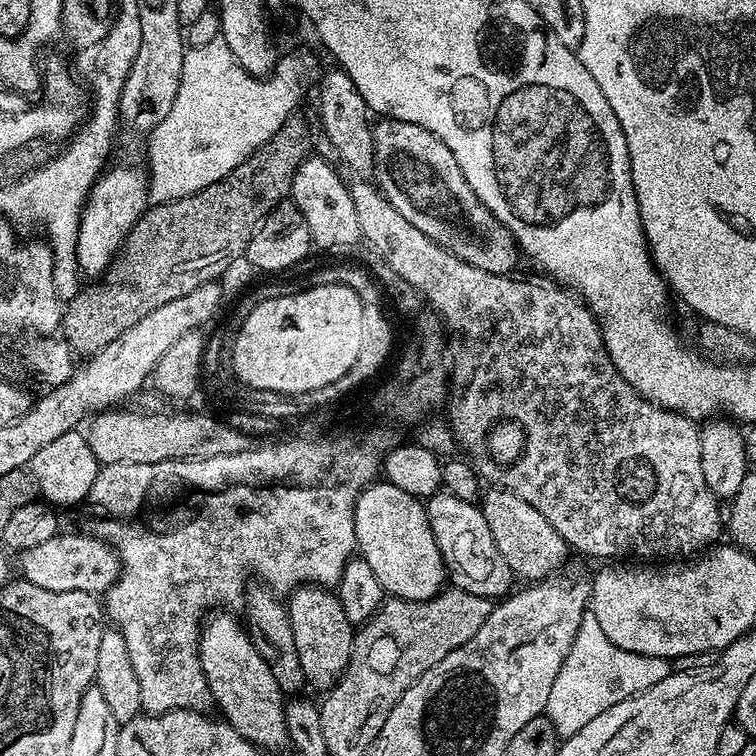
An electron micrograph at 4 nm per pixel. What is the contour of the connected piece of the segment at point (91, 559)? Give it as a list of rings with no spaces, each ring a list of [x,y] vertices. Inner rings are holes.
[[[66,532],[50,538],[50,542],[42,542],[39,546],[30,546],[30,550],[19,552],[14,560],[15,567],[16,564],[20,567],[19,575],[34,586],[42,586],[42,590],[107,593],[109,586],[120,577],[121,570],[120,557],[112,545],[92,534],[75,536],[72,532]]]

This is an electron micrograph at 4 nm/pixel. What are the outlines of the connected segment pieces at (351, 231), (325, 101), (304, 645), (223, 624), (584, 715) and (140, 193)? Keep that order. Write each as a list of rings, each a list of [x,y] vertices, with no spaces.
[[[309,155],[298,166],[292,179],[291,203],[306,218],[310,226],[312,243],[319,248],[348,248],[361,243],[358,213],[354,210],[354,198],[350,198],[348,184],[320,156]]]
[[[333,68],[326,73],[318,88],[318,110],[322,128],[345,164],[358,176],[369,175],[375,167],[375,152],[373,150],[373,136],[368,107],[365,99],[358,94],[357,87],[343,69]]]
[[[301,586],[287,597],[286,607],[305,681],[321,690],[334,687],[352,657],[354,635],[354,625],[346,618],[346,610],[342,610],[339,595],[324,586]]]
[[[232,614],[213,616],[216,617],[212,621],[209,619],[200,630],[200,665],[206,674],[215,707],[220,707],[219,715],[257,748],[271,750],[287,745],[289,737],[284,717],[286,696],[278,682],[274,682],[270,666],[262,662],[262,654],[258,654],[241,621],[239,624]]]
[[[585,611],[570,653],[554,678],[553,689],[547,698],[545,716],[559,737],[573,736],[610,706],[616,706],[618,702],[658,685],[672,671],[670,664],[667,657],[643,655],[614,646],[610,638],[606,638],[592,611]]]
[[[124,148],[116,165],[105,167],[84,203],[80,215],[76,266],[85,277],[99,278],[111,266],[116,253],[124,244],[130,230],[138,222],[145,208],[149,207],[148,170],[145,157],[136,148]]]

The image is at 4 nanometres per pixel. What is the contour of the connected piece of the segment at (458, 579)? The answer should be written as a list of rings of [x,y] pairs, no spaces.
[[[447,490],[427,497],[426,507],[430,530],[434,530],[434,538],[444,559],[446,576],[451,587],[478,594],[478,598],[493,602],[509,595],[514,588],[510,562],[502,558],[498,542],[494,542],[494,534],[490,534],[490,525],[486,523],[483,507],[477,506],[473,501],[458,498]]]

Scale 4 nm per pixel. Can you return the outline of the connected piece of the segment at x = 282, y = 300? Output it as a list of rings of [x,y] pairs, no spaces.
[[[327,284],[302,290],[298,294],[270,298],[251,311],[250,316],[238,324],[236,341],[231,341],[231,375],[240,379],[245,388],[274,390],[287,396],[318,390],[338,382],[358,358],[366,335],[366,309],[363,302],[350,290],[350,286]]]

